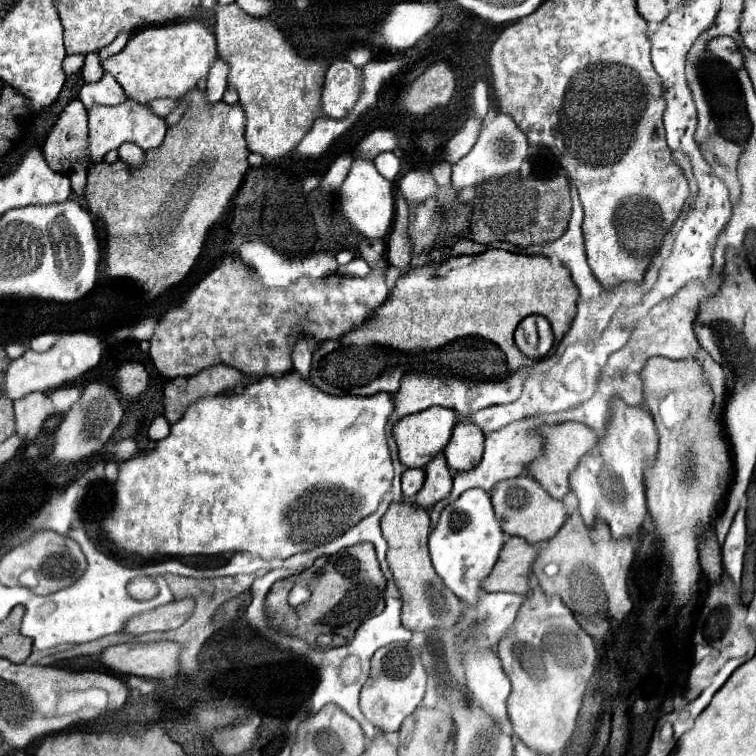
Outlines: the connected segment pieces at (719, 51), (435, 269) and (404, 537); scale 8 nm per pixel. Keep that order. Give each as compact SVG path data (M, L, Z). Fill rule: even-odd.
M714 37L708 41L706 49L712 51L712 55L720 55L726 63L732 63L732 67L742 67L742 55L732 37Z
M488 249L480 255L458 255L442 259L436 265L428 263L404 273L388 299L376 307L376 313L372 313L368 321L352 327L340 339L326 339L318 345L312 359L310 383L328 395L376 395L380 391L398 391L400 379L408 371L430 375L442 373L472 381L504 379L504 375L534 363L534 359L526 357L514 343L518 323L528 315L548 317L554 339L560 341L576 315L576 299L578 293L570 279L570 271L540 255L528 257L504 249Z
M402 501L392 503L386 511L386 515L380 521L382 535L388 543L386 561L394 575L394 583L398 591L402 593L402 623L410 631L440 631L440 629L452 629L452 625L458 621L462 605L448 587L444 587L442 579L436 575L430 555L428 555L428 531L430 531L430 519L428 511L424 507L418 507L414 503Z

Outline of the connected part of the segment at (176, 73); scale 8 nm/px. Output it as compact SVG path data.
M180 21L170 25L146 27L130 37L126 47L106 59L106 71L114 75L128 99L138 103L150 103L158 97L180 99L198 79L208 75L210 63L216 59L216 37L200 21Z

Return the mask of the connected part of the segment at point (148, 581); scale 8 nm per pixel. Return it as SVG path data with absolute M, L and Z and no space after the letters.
M136 577L128 583L128 593L138 601L146 601L158 595L158 585L152 577Z

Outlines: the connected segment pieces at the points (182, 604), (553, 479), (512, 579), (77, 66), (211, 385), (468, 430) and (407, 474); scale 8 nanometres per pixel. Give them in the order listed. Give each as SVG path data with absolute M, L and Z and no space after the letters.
M186 597L172 601L158 609L152 609L144 615L136 615L126 623L126 631L132 635L142 635L148 631L170 631L180 627L194 611L194 599Z
M566 421L566 423L556 423L556 425L542 425L538 429L540 437L542 437L542 457L530 461L526 465L528 475L538 481L542 485L542 489L554 497L554 499L562 499L570 489L568 489L568 475L570 471L576 467L578 459L588 453L594 445L596 445L596 433L576 421Z
M508 537L502 545L500 557L492 573L482 581L484 591L508 591L508 593L528 593L528 573L536 559L536 545L526 543L520 537Z
M66 55L64 63L62 63L66 77L78 73L82 69L82 63L84 63L84 55Z
M214 365L200 371L194 377L178 377L168 381L166 387L166 403L164 403L164 417L168 423L176 423L190 403L206 395L218 395L228 389L234 389L236 383L244 381L244 377L228 367L228 365Z
M458 421L448 447L444 449L444 457L452 471L472 469L484 451L484 433L472 421Z
M406 469L402 473L402 495L404 497L414 497L418 489L424 483L424 471L422 469Z

